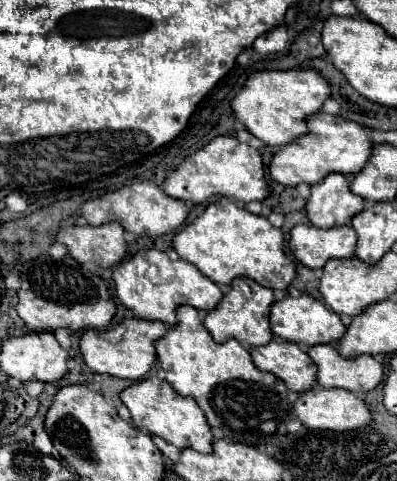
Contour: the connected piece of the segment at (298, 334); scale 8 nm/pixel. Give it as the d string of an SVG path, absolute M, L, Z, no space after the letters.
M301 294L301 296L285 296L283 300L275 302L271 306L271 332L287 342L303 344L303 346L315 346L315 344L331 344L339 340L345 334L345 326L333 310L329 310L323 302L313 298L311 294Z

